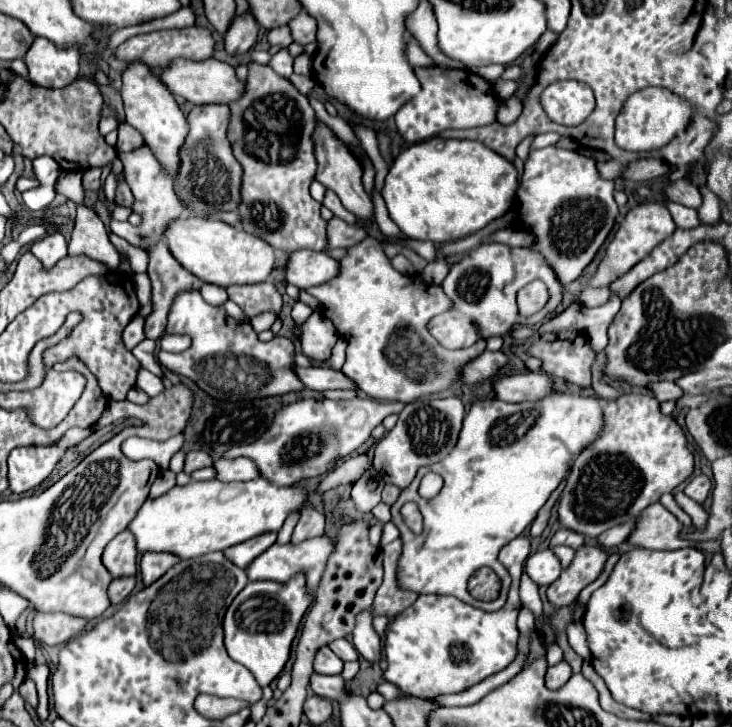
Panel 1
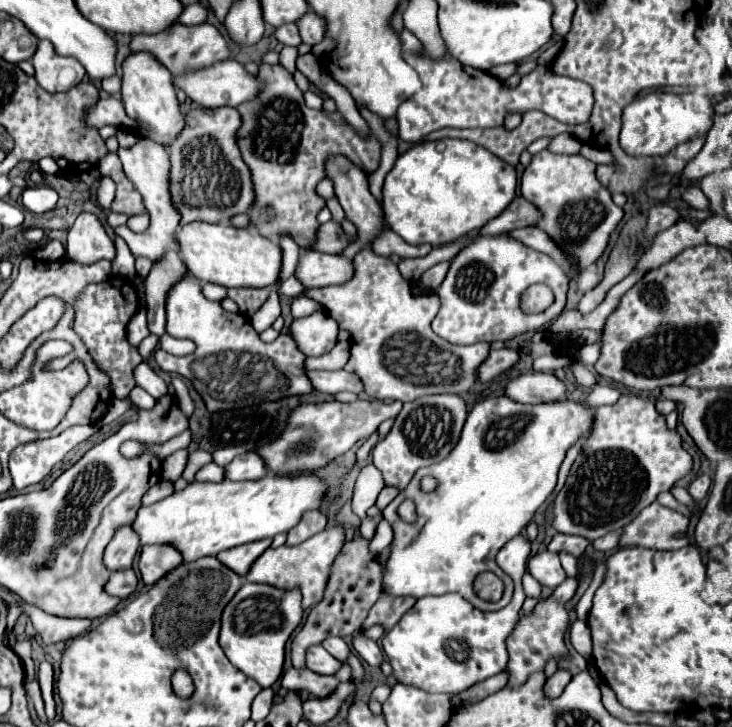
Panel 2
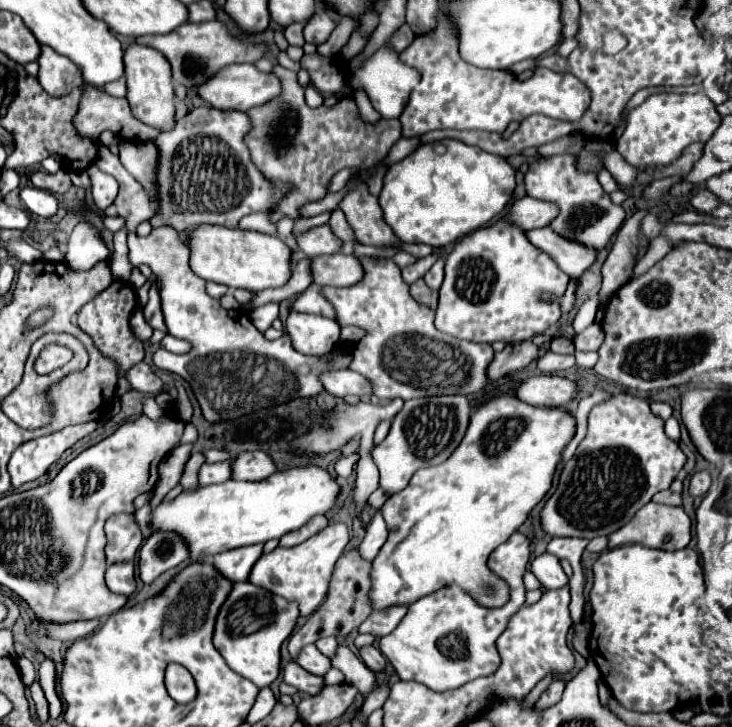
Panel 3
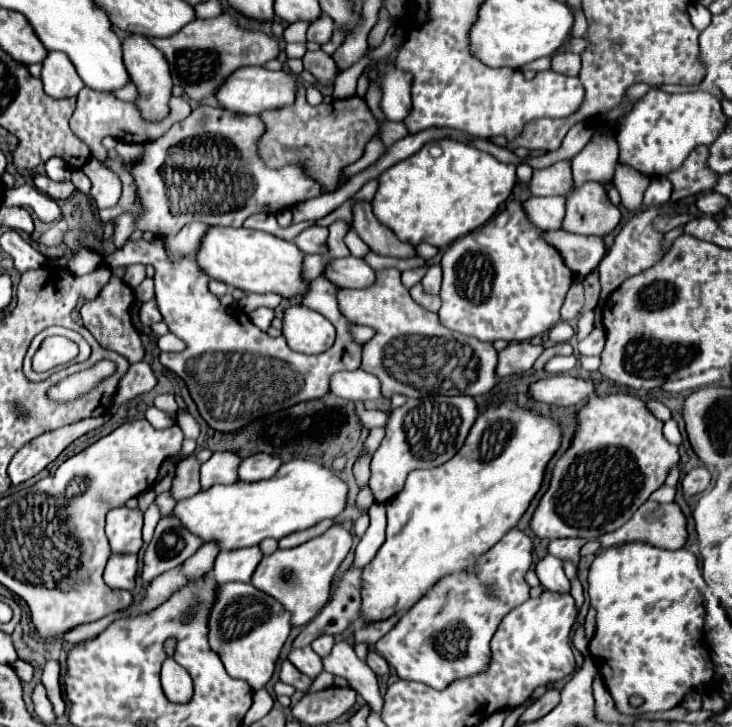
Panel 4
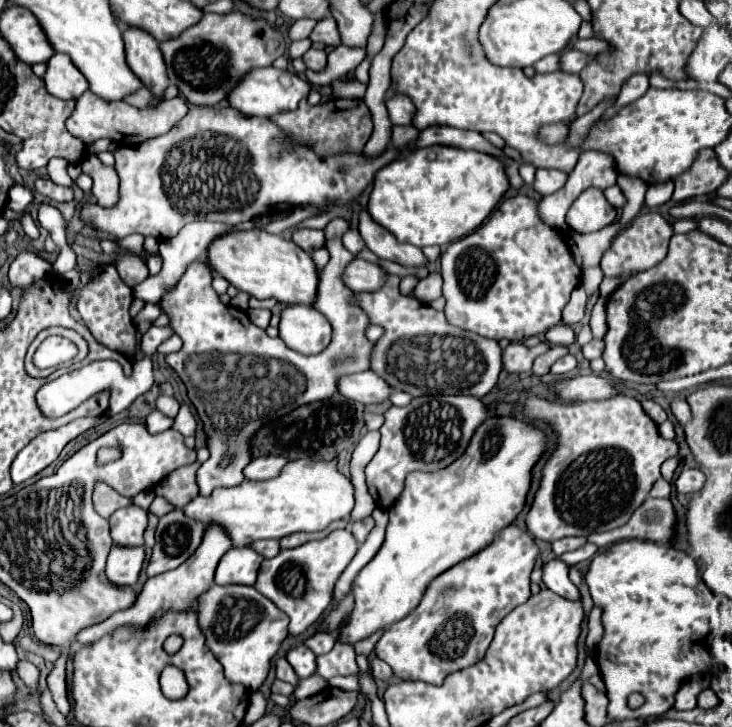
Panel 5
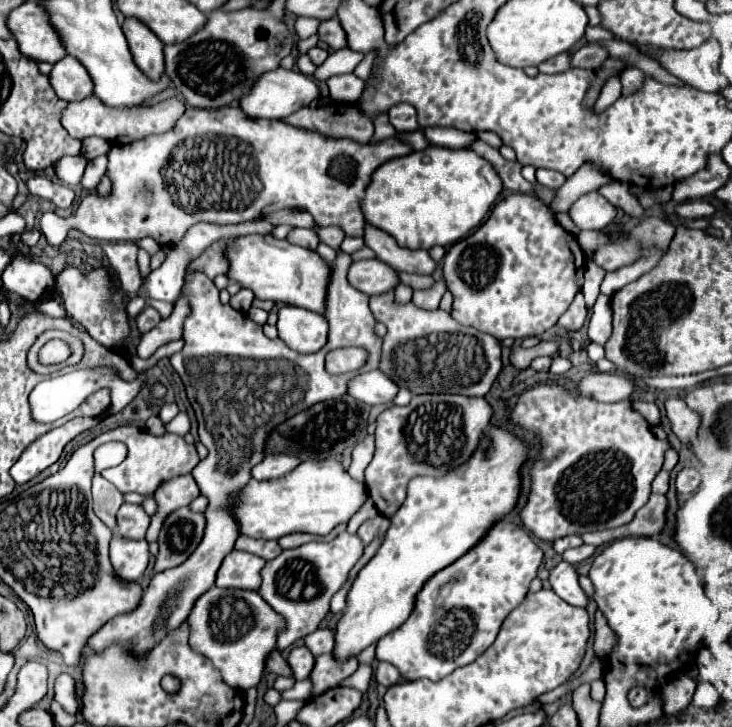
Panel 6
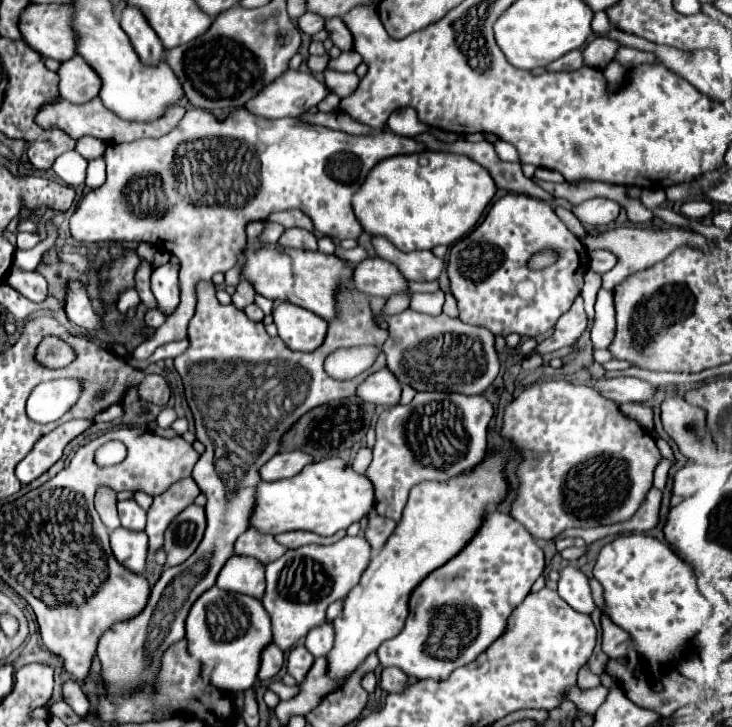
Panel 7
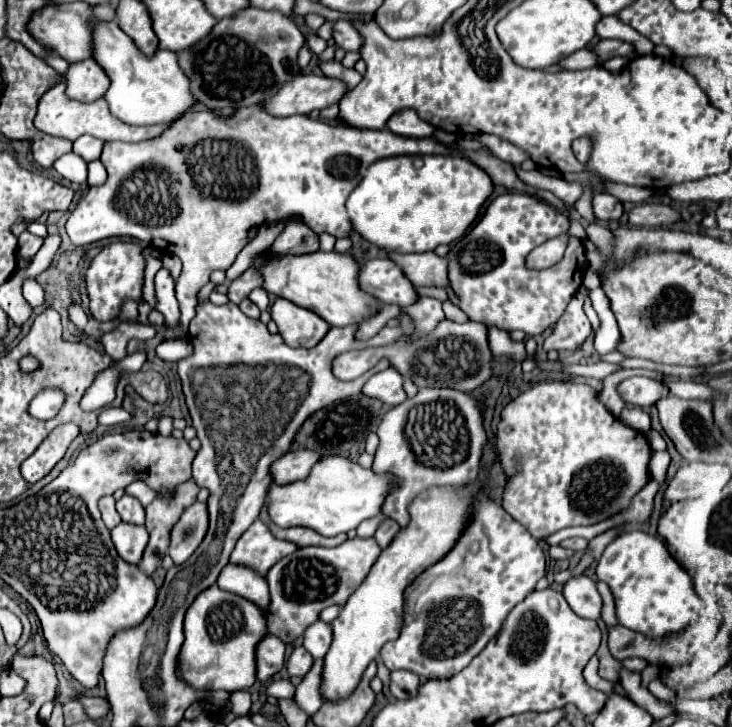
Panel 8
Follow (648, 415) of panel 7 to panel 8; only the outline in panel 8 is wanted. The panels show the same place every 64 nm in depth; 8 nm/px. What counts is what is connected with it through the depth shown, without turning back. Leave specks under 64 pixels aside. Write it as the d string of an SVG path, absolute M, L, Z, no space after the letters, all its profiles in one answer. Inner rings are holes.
M628 406L628 408L622 410L620 418L624 418L628 426L632 426L632 428L636 428L640 432L648 432L650 430L650 416L644 410L640 410L640 408Z

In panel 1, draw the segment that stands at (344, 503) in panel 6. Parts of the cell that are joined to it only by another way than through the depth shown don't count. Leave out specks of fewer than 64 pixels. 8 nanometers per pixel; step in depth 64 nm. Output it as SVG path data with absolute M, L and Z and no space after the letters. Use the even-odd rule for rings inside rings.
M264 478L236 484L218 480L190 482L186 486L174 486L154 500L146 500L128 524L128 530L134 534L140 554L170 552L182 560L198 558L208 552L226 550L264 532L278 532L286 516L300 510L304 500L306 494L302 488L280 488Z

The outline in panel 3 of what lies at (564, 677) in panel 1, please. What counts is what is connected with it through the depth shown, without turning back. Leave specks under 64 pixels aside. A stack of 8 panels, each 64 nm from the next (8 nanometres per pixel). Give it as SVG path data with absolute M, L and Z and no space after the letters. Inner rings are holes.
M556 678L556 680L552 680L552 684L542 692L542 696L540 696L540 700L536 702L536 708L538 710L542 710L542 708L546 708L546 706L552 706L552 704L556 704L558 700L560 700L560 696L562 696L562 692L564 692L564 686L566 686L566 682L562 680L562 678Z

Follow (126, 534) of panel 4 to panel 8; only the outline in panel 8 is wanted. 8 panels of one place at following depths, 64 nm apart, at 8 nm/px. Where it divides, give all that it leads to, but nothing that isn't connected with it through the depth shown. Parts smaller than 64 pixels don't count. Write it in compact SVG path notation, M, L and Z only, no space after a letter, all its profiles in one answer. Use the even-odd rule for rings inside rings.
M124 496L116 502L116 510L122 518L122 522L128 524L144 524L144 508L134 496Z

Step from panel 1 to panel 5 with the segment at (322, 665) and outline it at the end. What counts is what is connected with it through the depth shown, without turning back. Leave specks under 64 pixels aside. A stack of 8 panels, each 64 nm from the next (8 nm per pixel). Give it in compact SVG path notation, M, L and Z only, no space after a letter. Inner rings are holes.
M304 644L292 648L286 658L288 658L288 662L292 664L292 668L296 670L296 674L298 674L300 678L312 676L312 674L316 672L316 668L318 668L318 666L316 666L316 654L314 654L310 648L306 648Z

